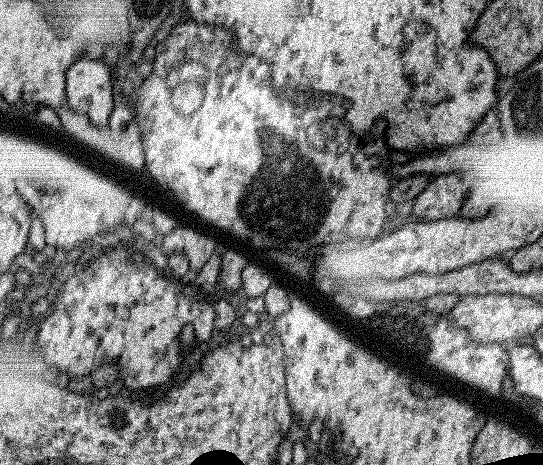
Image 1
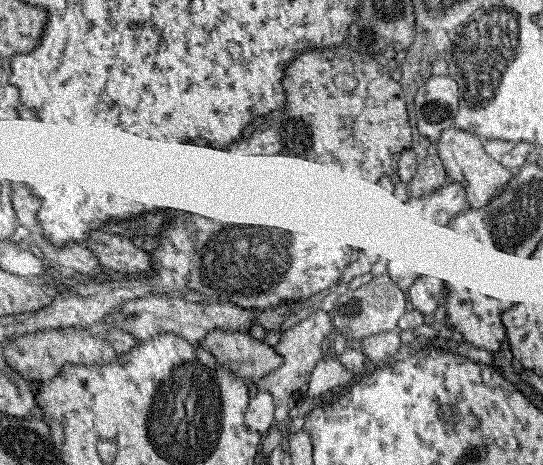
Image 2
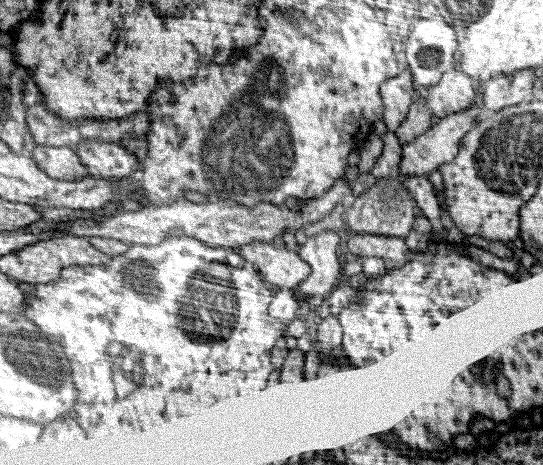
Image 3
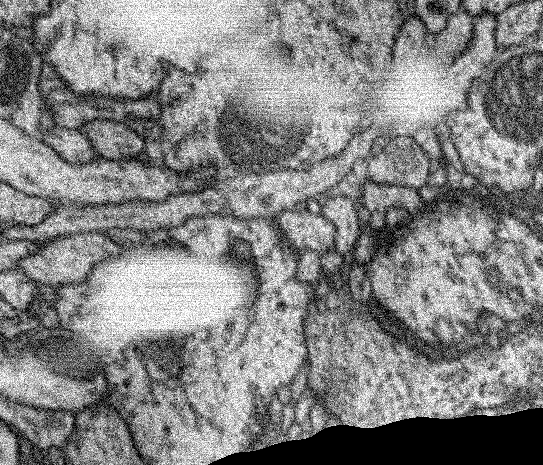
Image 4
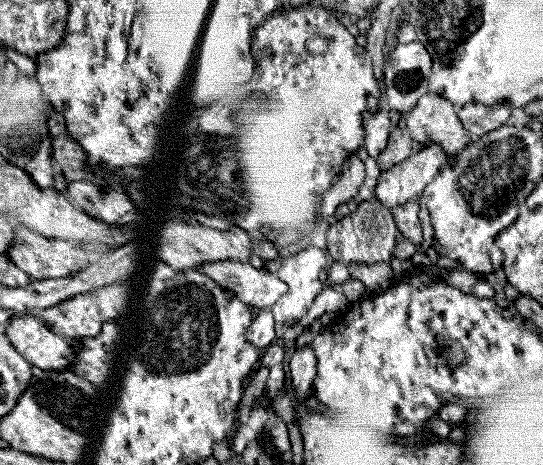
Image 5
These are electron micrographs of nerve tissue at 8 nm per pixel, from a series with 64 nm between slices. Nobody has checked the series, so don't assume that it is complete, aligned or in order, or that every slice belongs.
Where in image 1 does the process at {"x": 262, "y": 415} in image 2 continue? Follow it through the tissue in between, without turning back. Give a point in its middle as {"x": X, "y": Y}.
{"x": 276, "y": 305}

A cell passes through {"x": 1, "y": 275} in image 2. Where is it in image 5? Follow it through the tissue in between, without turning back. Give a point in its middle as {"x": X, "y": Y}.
{"x": 41, "y": 258}

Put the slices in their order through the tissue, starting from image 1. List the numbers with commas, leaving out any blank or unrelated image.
1, 4, 3, 5, 2

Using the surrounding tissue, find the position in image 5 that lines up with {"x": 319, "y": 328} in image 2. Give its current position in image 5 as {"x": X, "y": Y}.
{"x": 314, "y": 261}

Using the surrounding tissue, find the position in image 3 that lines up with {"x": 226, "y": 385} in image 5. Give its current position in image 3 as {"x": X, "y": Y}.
{"x": 257, "y": 360}

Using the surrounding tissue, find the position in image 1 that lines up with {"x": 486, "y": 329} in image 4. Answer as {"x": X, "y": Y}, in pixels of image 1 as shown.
{"x": 104, "y": 389}

